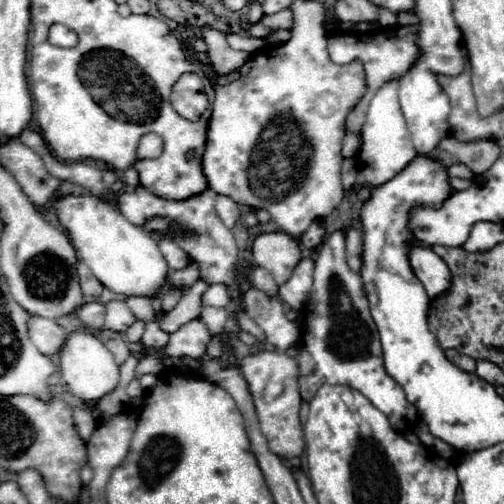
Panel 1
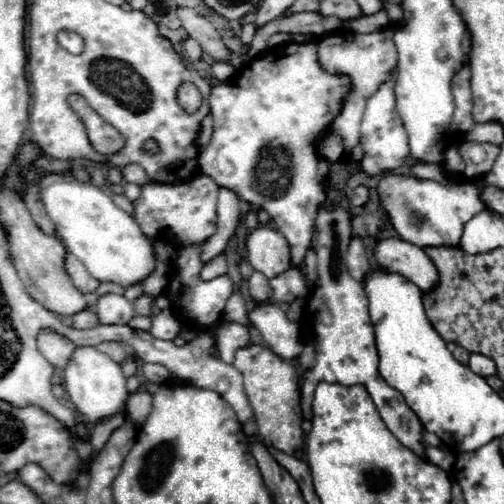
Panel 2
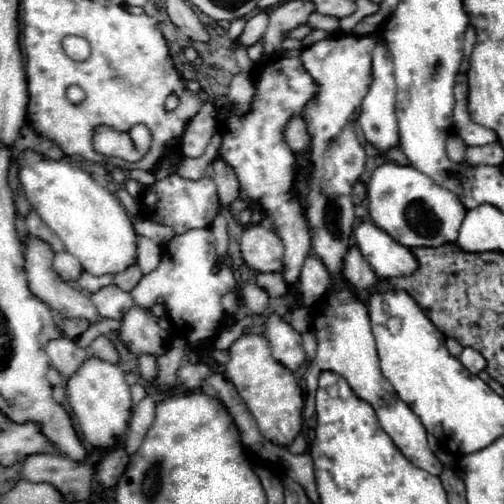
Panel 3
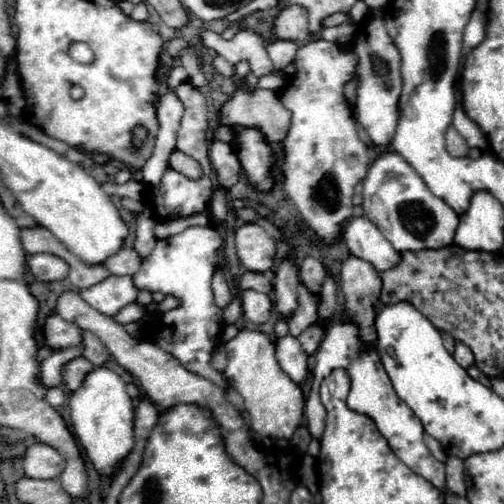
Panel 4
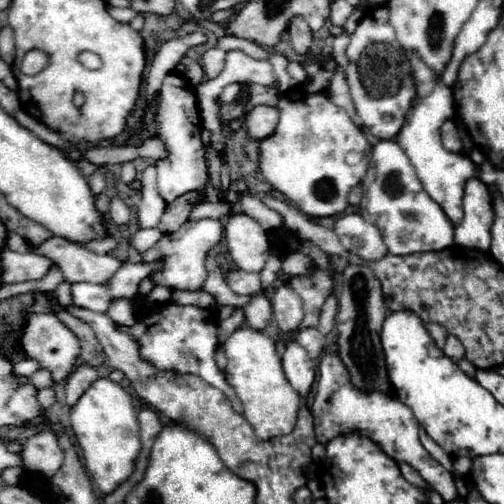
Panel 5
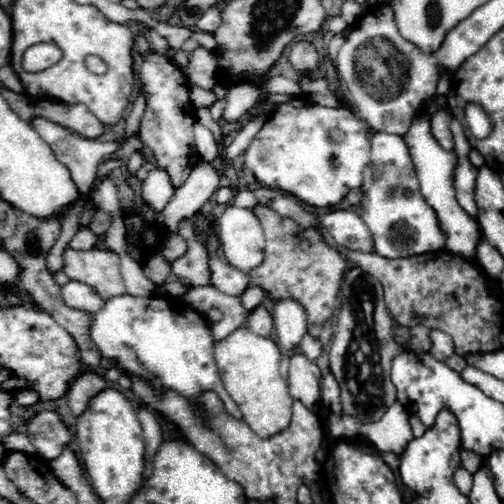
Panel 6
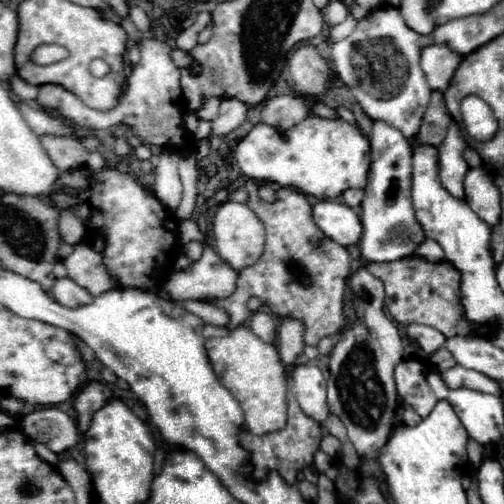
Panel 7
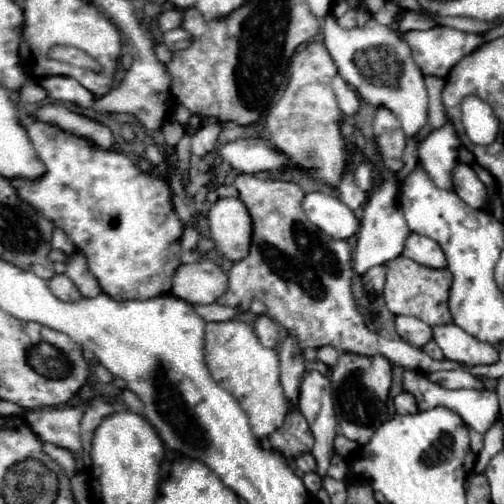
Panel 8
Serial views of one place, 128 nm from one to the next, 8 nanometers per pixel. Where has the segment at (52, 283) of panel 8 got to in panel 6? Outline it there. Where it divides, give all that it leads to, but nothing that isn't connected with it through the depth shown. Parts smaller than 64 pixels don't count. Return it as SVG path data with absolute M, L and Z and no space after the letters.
M70 280L68 284L62 286L62 298L70 308L84 310L84 312L96 312L104 304L104 300L100 296L96 296L96 292L92 288L88 288L86 284L74 282L74 280Z

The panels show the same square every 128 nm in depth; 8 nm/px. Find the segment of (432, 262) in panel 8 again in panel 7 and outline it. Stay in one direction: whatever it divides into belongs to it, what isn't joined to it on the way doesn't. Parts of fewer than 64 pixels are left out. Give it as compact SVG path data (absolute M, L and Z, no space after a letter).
M428 238L416 248L414 254L416 256L424 256L424 260L432 260L432 262L444 260L444 250L440 248L440 244L436 244L434 240L428 240Z

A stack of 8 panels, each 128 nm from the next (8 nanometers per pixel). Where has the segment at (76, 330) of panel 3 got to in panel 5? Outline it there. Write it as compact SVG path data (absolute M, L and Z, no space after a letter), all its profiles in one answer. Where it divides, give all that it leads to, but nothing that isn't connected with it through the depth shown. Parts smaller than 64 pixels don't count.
M28 314L26 324L22 328L22 334L18 338L18 350L40 364L42 370L48 370L52 374L52 380L58 384L68 378L68 374L76 368L76 360L80 356L80 342L78 338L52 314Z

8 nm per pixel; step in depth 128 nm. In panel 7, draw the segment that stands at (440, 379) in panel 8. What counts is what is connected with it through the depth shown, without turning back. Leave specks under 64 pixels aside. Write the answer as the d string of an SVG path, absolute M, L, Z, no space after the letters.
M454 366L446 372L440 372L440 376L448 384L448 388L470 388L470 390L500 396L500 388L492 378L488 378L476 370L468 370L464 366Z

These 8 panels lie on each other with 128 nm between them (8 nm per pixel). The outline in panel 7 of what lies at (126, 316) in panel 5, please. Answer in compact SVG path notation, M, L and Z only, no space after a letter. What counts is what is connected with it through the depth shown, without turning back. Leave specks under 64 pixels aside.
M76 244L74 252L64 260L64 266L68 270L68 278L86 288L92 296L116 288L116 280L102 264L102 254L86 244Z

